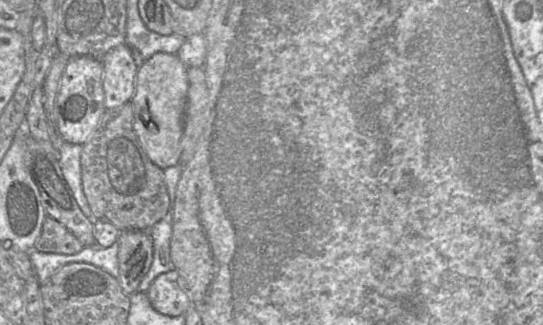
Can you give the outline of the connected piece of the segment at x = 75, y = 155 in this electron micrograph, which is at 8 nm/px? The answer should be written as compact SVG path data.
M63 142L59 149L59 163L63 176L69 185L79 208L89 220L94 221L97 219L94 218L82 190L80 167L81 151L82 145Z

